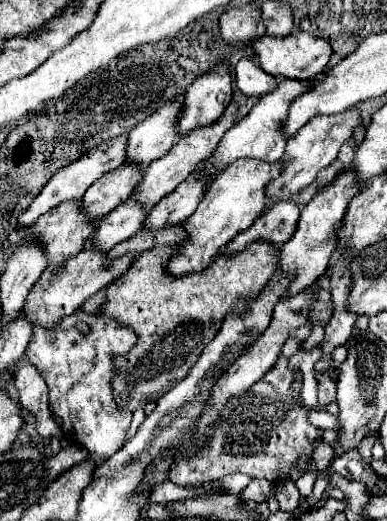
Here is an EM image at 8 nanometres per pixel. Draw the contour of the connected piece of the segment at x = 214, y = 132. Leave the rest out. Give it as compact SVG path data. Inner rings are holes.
M232 102L228 108L226 108L226 114L214 122L214 126L202 126L202 130L192 130L190 134L186 134L186 138L180 138L166 156L150 162L146 168L144 168L144 178L142 182L138 184L138 188L134 190L134 196L136 200L146 208L150 210L150 206L158 204L160 198L164 198L166 194L170 194L182 180L188 178L188 174L202 162L210 156L210 150L214 150L214 146L218 146L218 142L222 140L222 134L226 134L226 130L230 130L230 126L236 124L236 112L238 112L238 106Z

